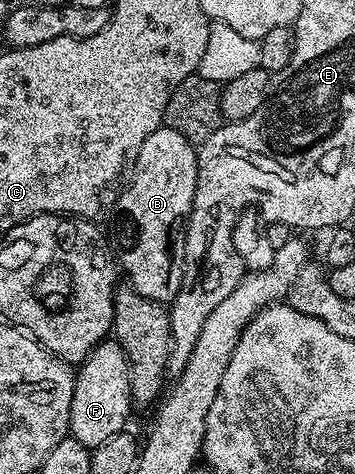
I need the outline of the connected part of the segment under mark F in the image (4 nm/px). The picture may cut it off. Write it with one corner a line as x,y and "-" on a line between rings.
101,341
81,365
77,366
72,391
72,411
70,412
69,436
74,437
87,449
93,450
104,439
123,432
126,420
132,414
130,384
128,383
128,359
117,341

